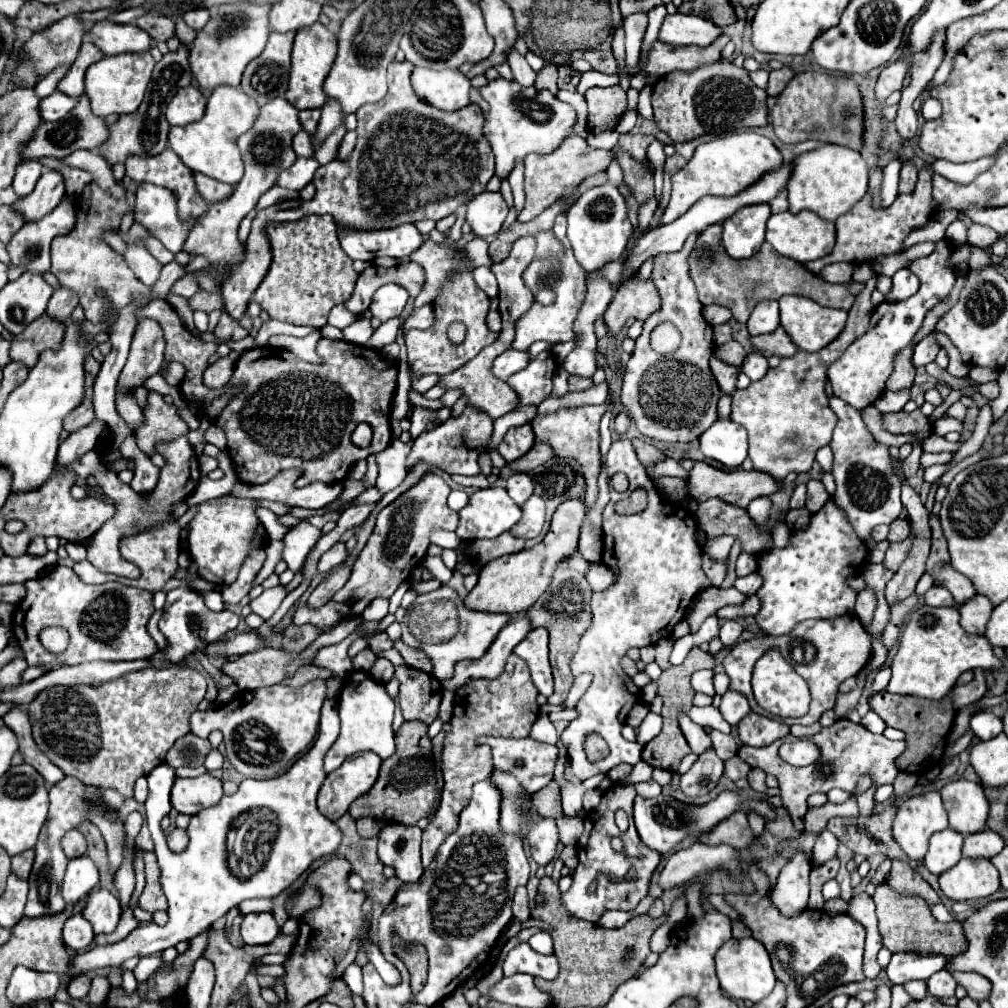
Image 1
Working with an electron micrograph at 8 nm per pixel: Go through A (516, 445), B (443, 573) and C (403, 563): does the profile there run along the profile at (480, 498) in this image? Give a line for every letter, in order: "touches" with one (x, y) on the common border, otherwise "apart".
A: apart
B: apart
C: touches (458, 521)

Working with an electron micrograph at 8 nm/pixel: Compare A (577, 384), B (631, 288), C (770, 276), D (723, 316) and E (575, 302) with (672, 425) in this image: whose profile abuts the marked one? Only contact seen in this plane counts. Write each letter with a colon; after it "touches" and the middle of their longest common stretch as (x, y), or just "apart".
A: apart
B: touches (659, 300)
C: touches (689, 273)
D: touches (706, 319)
E: apart

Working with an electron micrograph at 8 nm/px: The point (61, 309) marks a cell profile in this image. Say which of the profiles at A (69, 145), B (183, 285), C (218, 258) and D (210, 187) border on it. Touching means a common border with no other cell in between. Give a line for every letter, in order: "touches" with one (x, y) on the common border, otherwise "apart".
A: apart
B: apart
C: apart
D: apart

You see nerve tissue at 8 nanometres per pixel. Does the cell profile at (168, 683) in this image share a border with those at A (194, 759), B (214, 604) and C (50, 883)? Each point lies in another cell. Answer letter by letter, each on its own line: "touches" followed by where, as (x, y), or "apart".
A: touches (173, 745)
B: apart
C: touches (77, 778)

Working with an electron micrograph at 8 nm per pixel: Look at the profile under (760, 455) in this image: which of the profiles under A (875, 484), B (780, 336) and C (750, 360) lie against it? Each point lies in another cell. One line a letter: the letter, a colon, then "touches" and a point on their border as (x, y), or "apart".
A: touches (836, 420)
B: touches (790, 355)
C: touches (762, 376)

